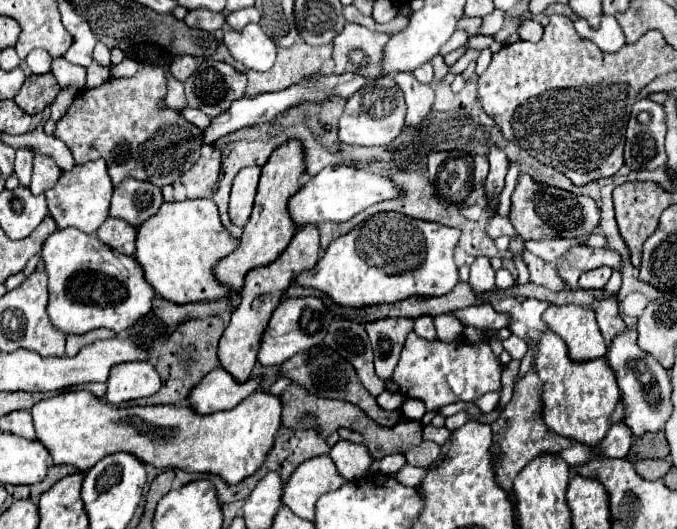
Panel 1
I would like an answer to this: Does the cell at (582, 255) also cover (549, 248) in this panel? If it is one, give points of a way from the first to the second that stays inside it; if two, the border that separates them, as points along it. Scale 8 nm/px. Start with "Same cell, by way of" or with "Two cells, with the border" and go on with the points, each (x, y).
Two cells, with the border (555, 265), (556, 260), (566, 250), (570, 250), (574, 246), (583, 245)

